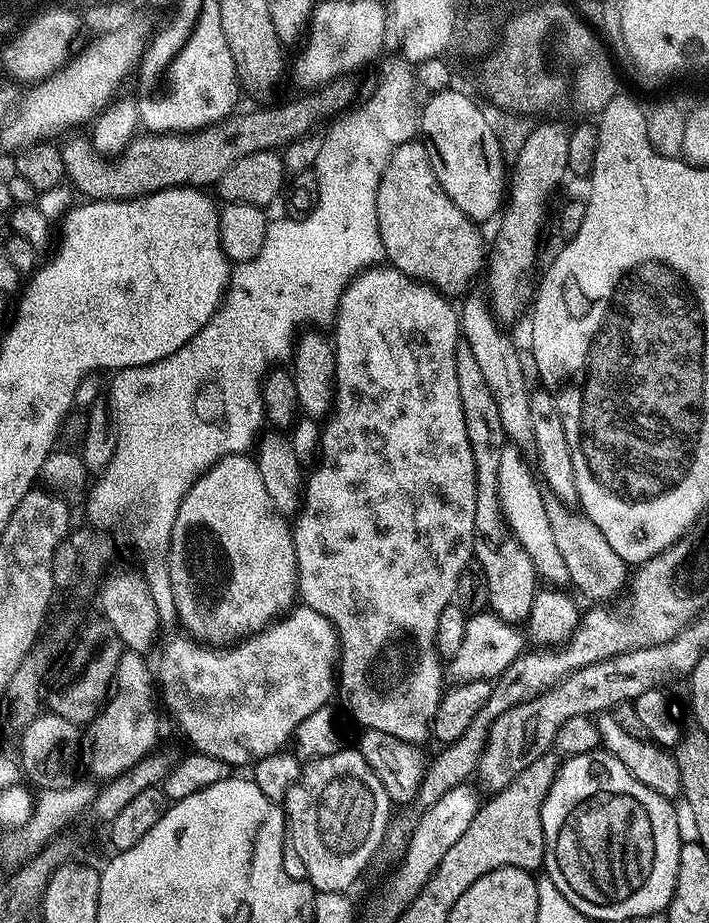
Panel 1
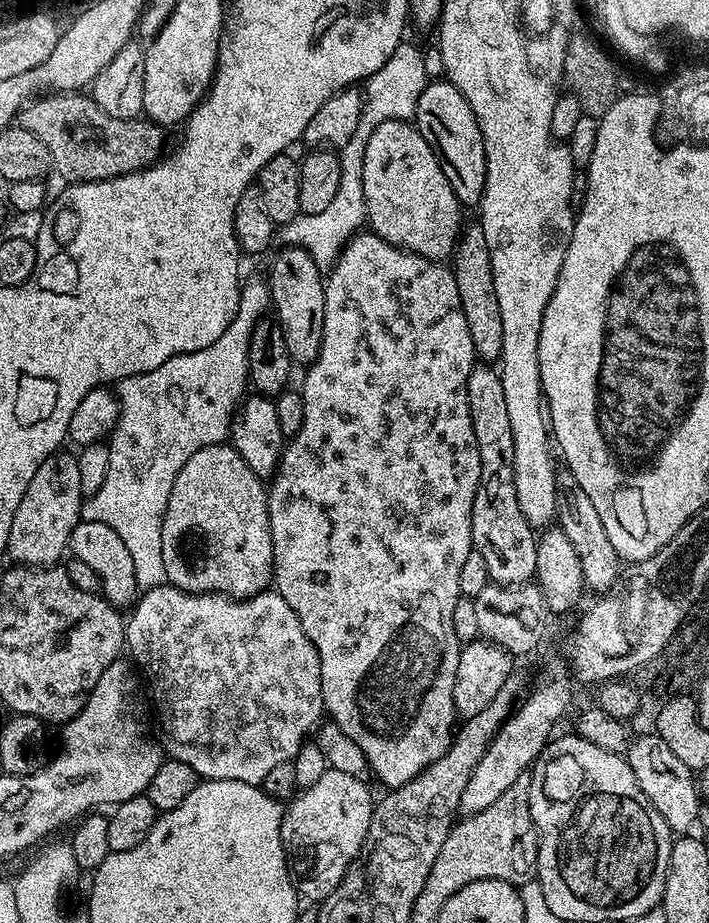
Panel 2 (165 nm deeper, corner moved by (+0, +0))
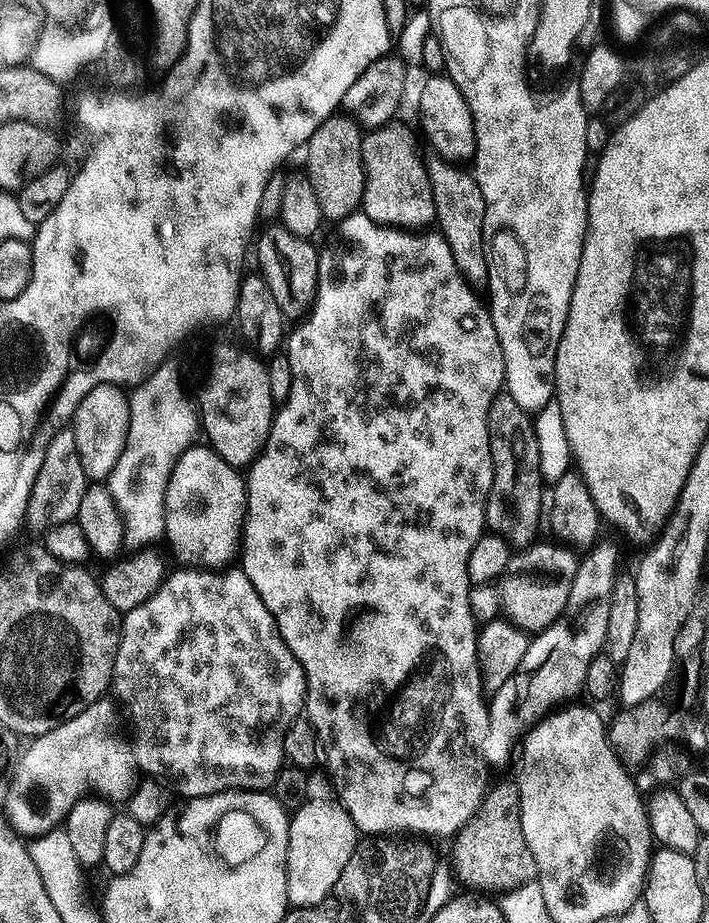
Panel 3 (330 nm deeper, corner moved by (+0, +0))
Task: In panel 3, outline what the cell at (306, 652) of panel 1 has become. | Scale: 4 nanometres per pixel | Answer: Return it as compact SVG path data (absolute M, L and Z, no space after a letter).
M187 566L179 569L181 572L169 571L163 582L158 586L146 602L134 606L134 610L123 613L120 625L120 645L112 671L112 688L114 696L121 705L128 704L126 716L132 719L136 727L136 740L131 741L132 752L136 756L136 766L141 773L152 778L167 778L174 785L175 791L181 792L181 797L213 796L219 792L231 792L233 790L247 790L259 792L271 789L276 775L285 767L284 739L287 731L295 720L301 719L304 712L304 699L308 693L306 686L306 674L298 658L286 644L276 619L266 610L266 602L254 590L250 578L242 570L201 570Z

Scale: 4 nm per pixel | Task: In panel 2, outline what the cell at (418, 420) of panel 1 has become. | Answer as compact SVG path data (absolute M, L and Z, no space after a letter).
M371 230L361 231L344 245L343 252L340 253L336 263L331 265L330 271L327 273L324 286L322 346L318 350L316 361L307 365L305 372L308 373L304 376L304 388L302 387L304 405L306 406L306 418L302 418L302 430L298 430L298 434L285 443L284 452L280 456L280 467L276 469L275 476L271 477L270 487L267 489L270 534L272 535L272 545L274 546L272 579L275 591L279 592L282 598L286 598L290 610L294 610L294 614L298 614L298 622L302 622L302 630L306 630L306 636L310 638L310 642L318 650L320 669L322 670L322 698L324 699L325 713L329 717L332 715L332 720L340 727L342 735L349 736L360 747L360 752L368 759L368 764L372 767L373 774L385 784L385 789L388 790L400 788L406 782L410 782L415 778L418 773L431 766L447 750L449 744L452 743L454 725L458 720L452 695L454 694L454 678L458 674L458 662L460 661L462 645L454 634L454 606L462 598L460 587L458 586L458 578L462 571L462 566L466 563L466 558L474 551L472 547L472 507L474 506L474 498L476 497L476 491L480 485L480 475L482 474L478 442L474 438L474 422L470 418L470 402L468 401L468 379L477 360L474 342L470 338L470 326L466 326L466 314L462 314L462 302L458 298L456 273L452 271L451 267L439 260L428 260L425 256L419 256L413 252L405 252L402 248L395 248L390 242L386 242L381 236L377 236Z

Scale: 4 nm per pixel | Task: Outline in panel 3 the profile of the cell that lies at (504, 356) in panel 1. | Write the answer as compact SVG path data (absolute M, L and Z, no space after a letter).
M435 154L429 155L426 163L434 194L435 227L450 246L450 254L454 254L454 262L466 283L477 290L487 289L488 250L484 239L486 202L475 175L469 169L467 172L467 167L452 164Z

